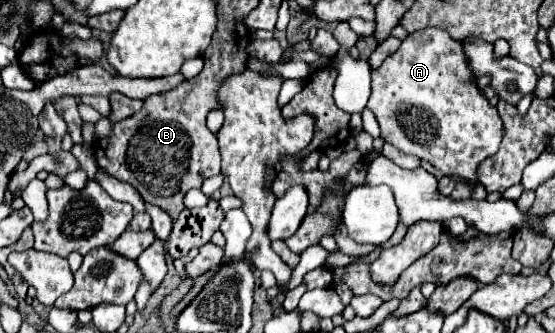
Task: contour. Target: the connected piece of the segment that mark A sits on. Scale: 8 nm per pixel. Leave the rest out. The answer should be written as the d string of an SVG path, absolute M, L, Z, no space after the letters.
M424 28L414 34L408 34L402 46L374 70L372 96L368 108L374 112L382 138L406 154L414 154L420 160L430 162L436 170L446 176L460 176L450 197L453 200L465 200L472 196L472 190L478 182L478 166L484 158L498 152L504 128L496 108L484 98L476 84L476 76L466 70L466 58L462 44L450 38L442 28Z

